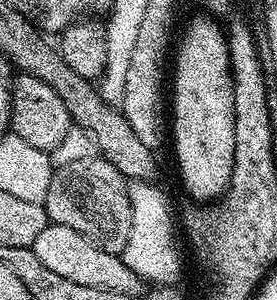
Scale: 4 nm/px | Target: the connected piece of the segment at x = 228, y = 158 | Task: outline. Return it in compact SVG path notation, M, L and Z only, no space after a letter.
M199 16L194 18L186 26L186 31L182 34L182 39L177 39L176 53L172 58L172 78L174 74L174 122L172 118L172 134L174 130L174 158L178 161L178 174L182 177L182 186L195 198L195 203L210 204L213 200L221 199L226 193L230 177L232 176L232 156L236 152L236 100L234 99L234 81L230 75L230 49L226 43L226 32L221 25L214 23L215 19L210 16Z

